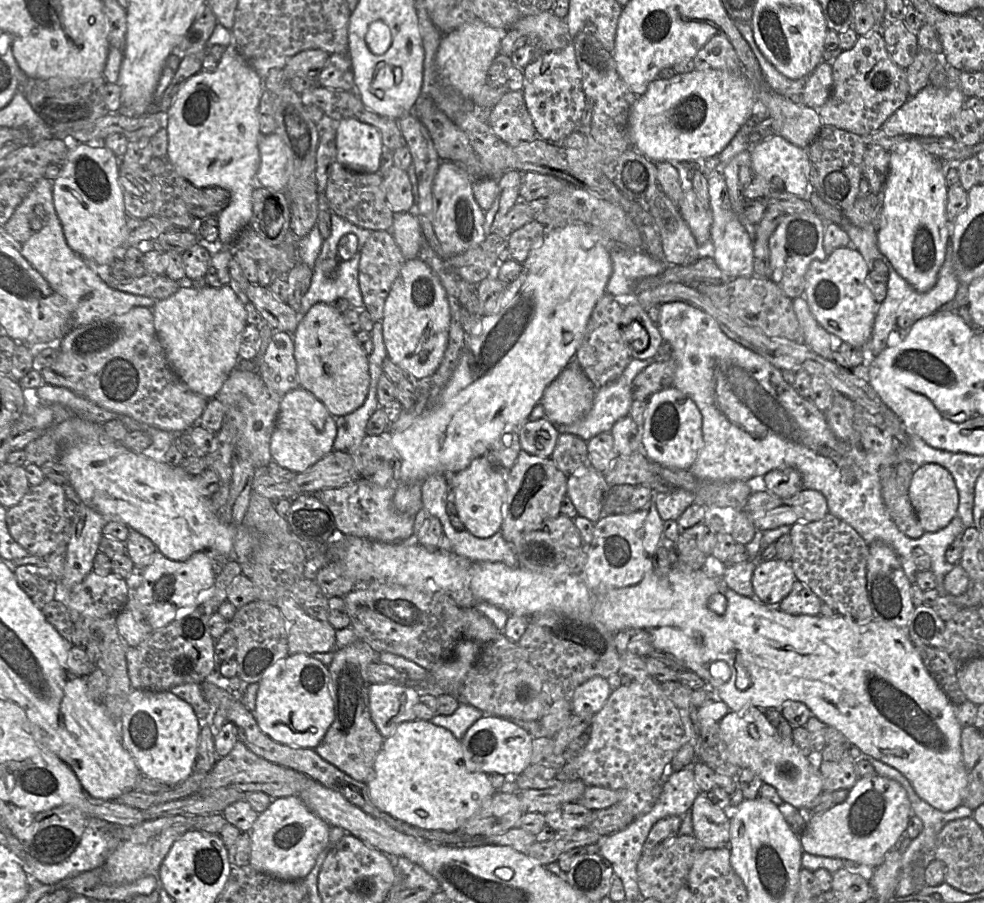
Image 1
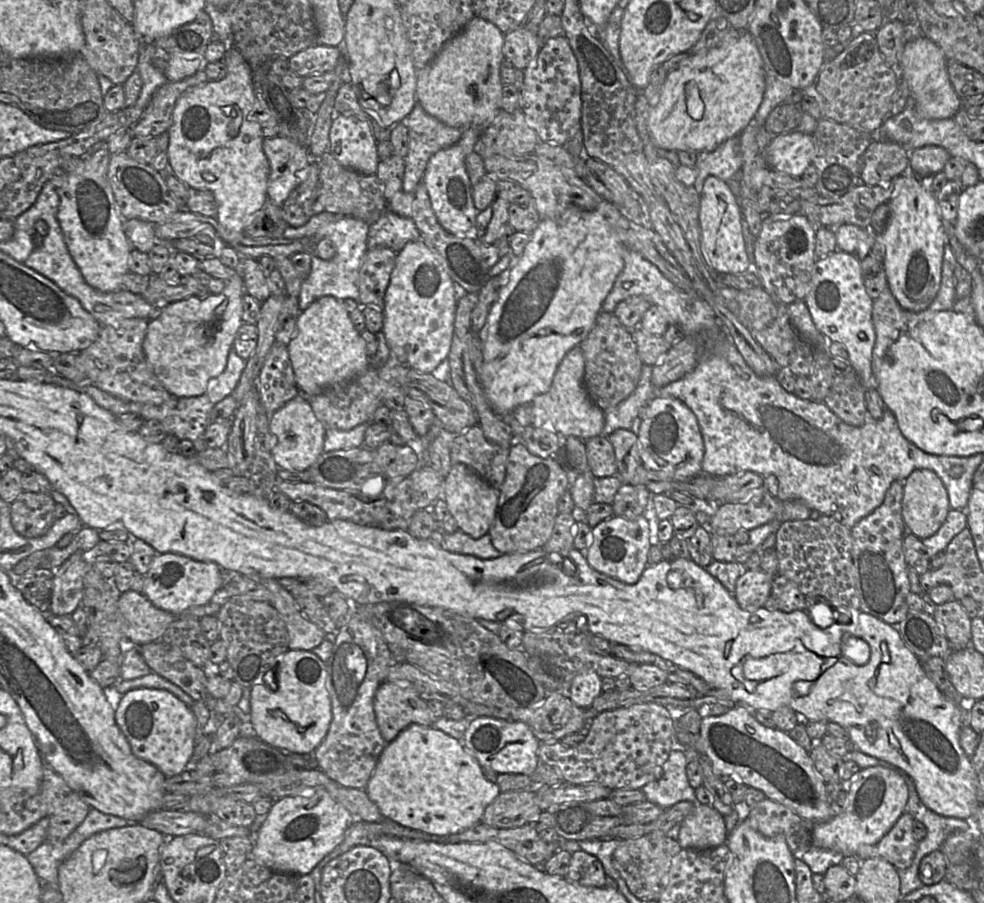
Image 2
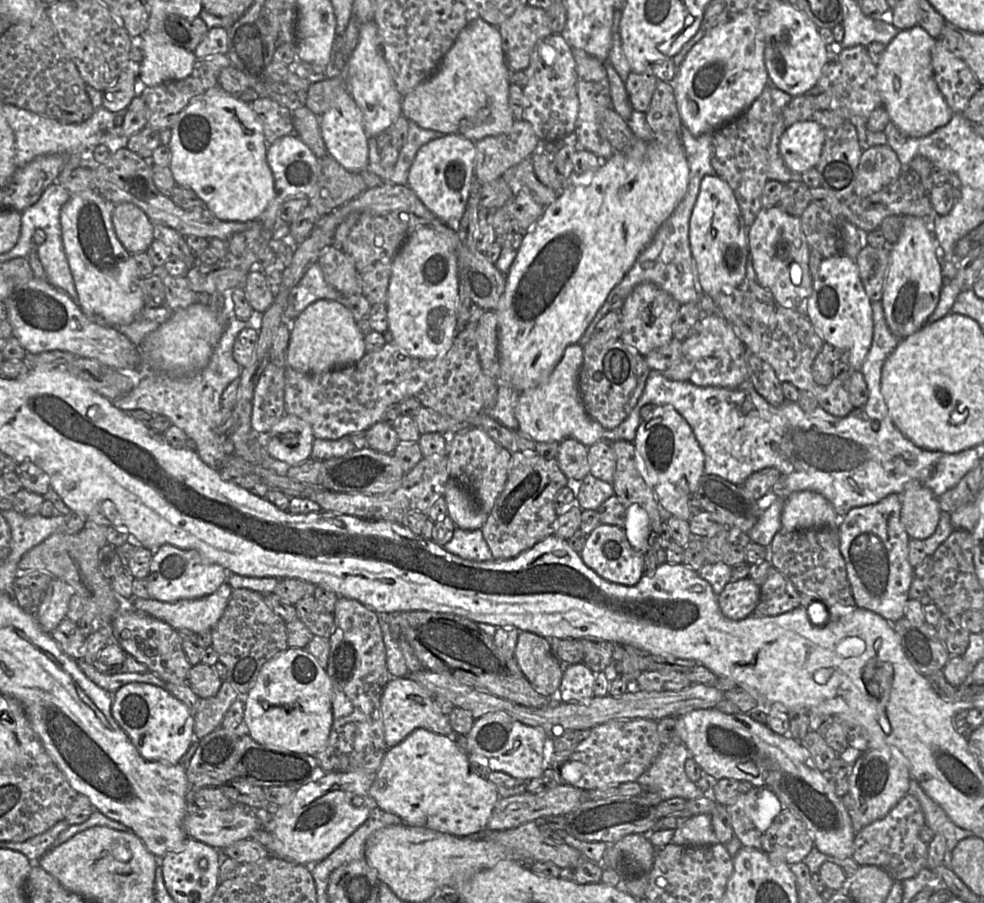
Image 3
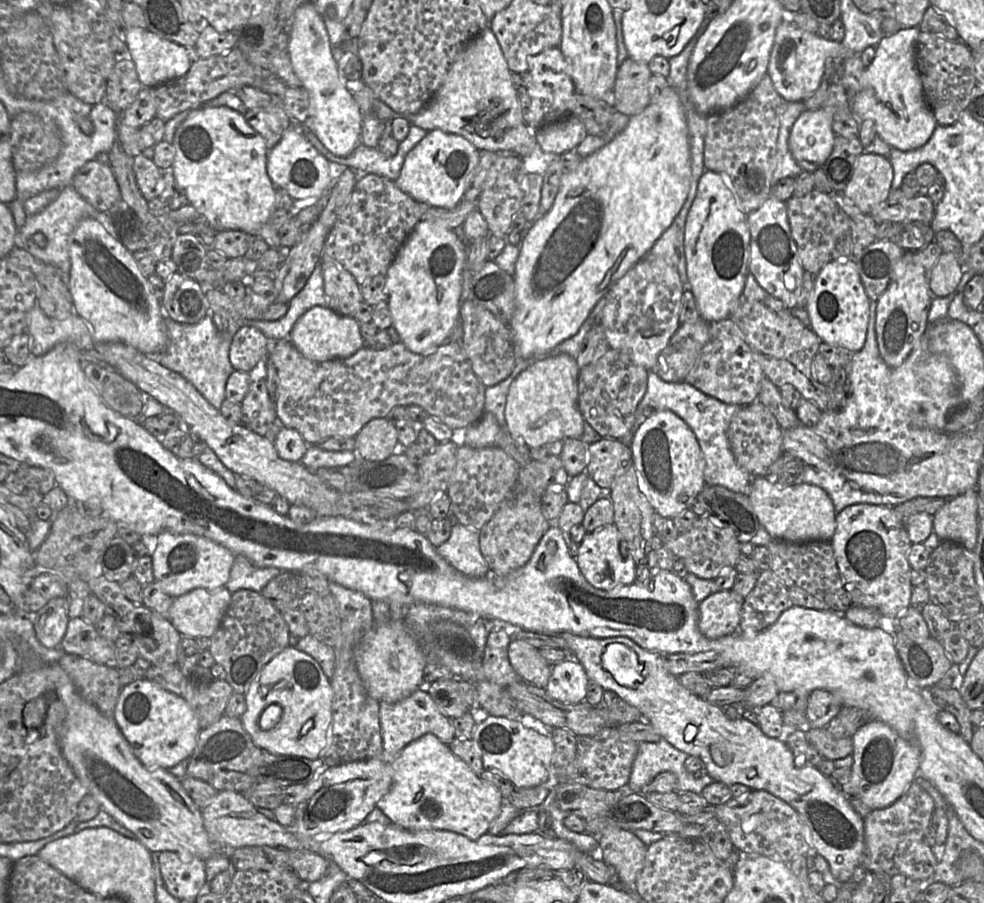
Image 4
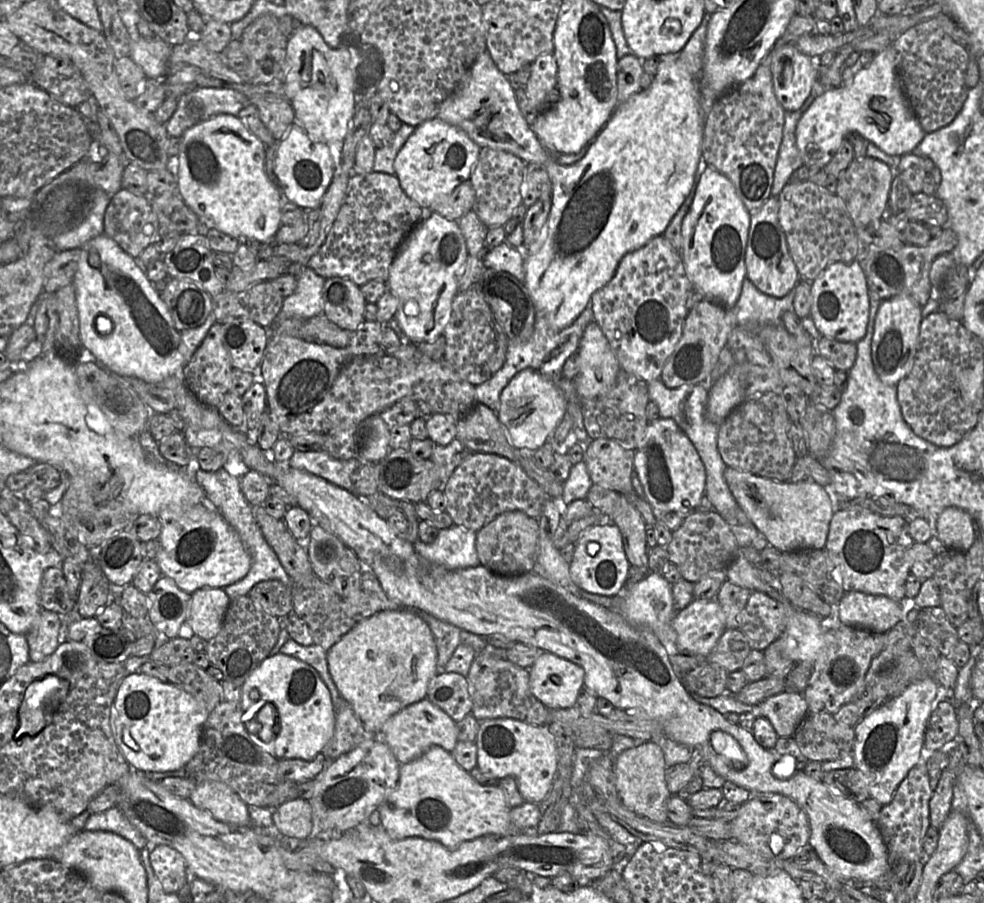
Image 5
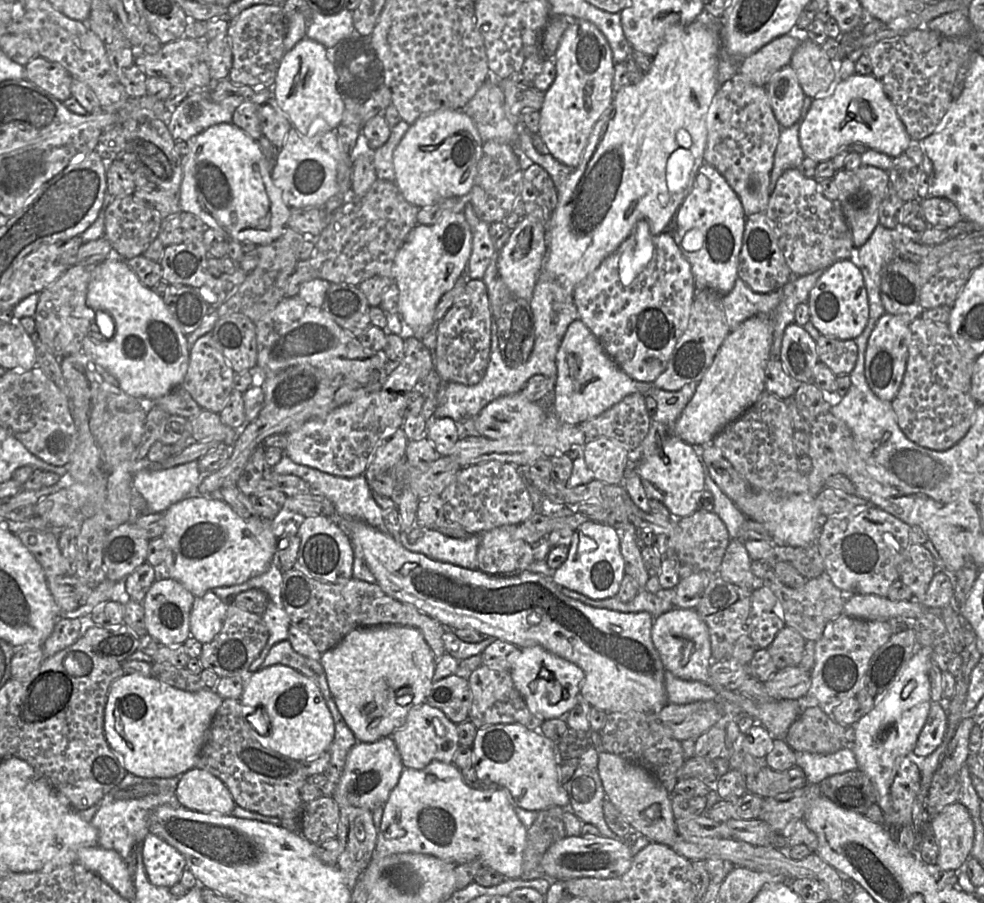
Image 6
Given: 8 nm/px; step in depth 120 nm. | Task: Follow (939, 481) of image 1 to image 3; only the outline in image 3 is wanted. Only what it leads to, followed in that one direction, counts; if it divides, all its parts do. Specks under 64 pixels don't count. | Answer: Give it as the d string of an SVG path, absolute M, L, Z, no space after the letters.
M920 483L907 484L901 496L901 522L909 537L925 540L932 536L941 515L937 496Z

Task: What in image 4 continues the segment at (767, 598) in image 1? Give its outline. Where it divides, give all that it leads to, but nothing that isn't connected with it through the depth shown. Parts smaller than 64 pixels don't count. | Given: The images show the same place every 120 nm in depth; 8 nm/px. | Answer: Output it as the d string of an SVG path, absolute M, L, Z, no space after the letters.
M732 590L711 594L698 604L698 628L714 640L738 631L744 598Z

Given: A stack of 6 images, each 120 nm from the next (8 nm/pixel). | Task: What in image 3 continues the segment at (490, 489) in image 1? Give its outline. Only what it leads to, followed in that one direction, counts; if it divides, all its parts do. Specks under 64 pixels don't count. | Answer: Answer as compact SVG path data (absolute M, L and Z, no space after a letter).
M450 478L446 484L443 497L445 498L448 513L457 528L464 530L481 529L488 515L476 505L469 491Z

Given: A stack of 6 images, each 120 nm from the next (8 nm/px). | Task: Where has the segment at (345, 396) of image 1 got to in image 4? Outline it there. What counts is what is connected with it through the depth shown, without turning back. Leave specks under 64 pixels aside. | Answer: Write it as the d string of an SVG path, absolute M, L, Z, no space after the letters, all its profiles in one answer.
M314 306L304 313L294 325L289 339L305 358L315 362L348 358L365 346L360 323L354 317L339 315L322 306Z

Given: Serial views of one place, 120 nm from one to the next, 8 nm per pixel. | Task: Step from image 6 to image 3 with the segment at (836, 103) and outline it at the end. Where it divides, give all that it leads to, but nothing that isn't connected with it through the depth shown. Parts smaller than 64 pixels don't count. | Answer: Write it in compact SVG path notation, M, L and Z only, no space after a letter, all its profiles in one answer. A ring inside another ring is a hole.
M921 26L900 31L887 45L877 64L877 83L890 121L911 137L928 135L946 125L953 112L937 87L931 51L936 42ZM810 119L787 127L779 140L779 152L786 166L803 174L815 168L825 141L825 128Z

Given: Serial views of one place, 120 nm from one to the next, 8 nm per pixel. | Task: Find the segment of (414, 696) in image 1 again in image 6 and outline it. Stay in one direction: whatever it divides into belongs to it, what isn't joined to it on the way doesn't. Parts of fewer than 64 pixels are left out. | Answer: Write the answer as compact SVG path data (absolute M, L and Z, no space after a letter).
M426 701L413 706L404 723L391 735L401 756L403 766L420 770L434 760L453 764L459 747L457 724L451 721L443 711Z

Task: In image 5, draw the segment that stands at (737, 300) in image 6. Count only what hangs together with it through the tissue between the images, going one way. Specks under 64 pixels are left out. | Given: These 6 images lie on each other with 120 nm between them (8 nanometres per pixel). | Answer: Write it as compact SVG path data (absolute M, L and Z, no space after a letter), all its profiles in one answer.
M746 277L733 310L733 323L756 334L758 327L781 323L782 314L793 309L794 289L784 297L767 295Z

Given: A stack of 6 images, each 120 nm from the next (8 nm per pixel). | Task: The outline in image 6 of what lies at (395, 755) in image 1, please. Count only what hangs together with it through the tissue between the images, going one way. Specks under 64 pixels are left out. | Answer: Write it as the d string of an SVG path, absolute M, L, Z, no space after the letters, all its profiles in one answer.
M434 760L420 770L404 767L396 787L384 804L371 860L398 853L431 855L455 865L479 860L482 866L509 879L517 879L521 876L526 840L527 828L517 817L505 788L488 791L473 789L464 782L460 769L454 764Z

